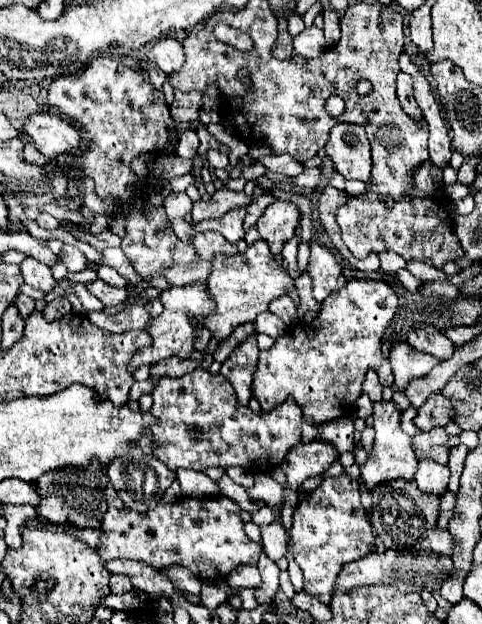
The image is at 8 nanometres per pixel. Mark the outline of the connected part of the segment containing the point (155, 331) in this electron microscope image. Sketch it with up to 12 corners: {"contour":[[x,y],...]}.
{"contour":[[201,280],[163,290],[165,310],[145,330],[153,344],[131,358],[131,374],[193,352],[191,316],[215,312]]}

